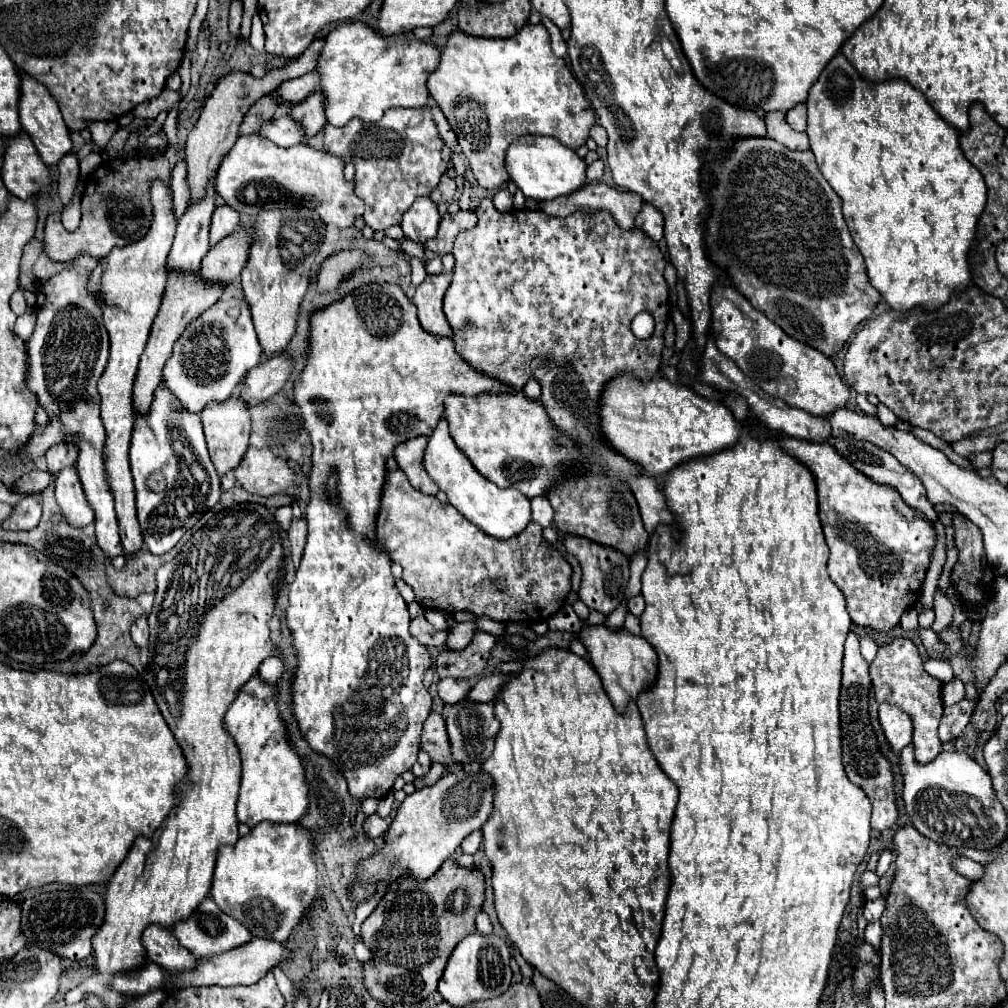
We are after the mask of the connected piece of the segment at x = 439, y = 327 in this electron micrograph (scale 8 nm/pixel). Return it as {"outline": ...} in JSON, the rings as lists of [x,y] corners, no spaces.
{"outline":[[[442,273],[442,275],[428,275],[416,289],[412,303],[418,309],[418,319],[420,325],[432,333],[432,335],[442,335],[442,337],[452,337],[454,331],[442,311],[442,299],[444,293],[450,285],[452,275]]]}

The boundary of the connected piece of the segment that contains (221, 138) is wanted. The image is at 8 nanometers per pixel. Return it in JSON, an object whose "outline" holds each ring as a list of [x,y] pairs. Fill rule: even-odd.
{"outline":[[[318,37],[310,43],[310,47],[302,53],[302,57],[298,57],[296,61],[288,63],[286,67],[282,69],[272,69],[268,75],[264,75],[262,79],[256,79],[252,77],[250,73],[242,73],[238,69],[234,71],[228,71],[214,87],[212,95],[206,99],[206,105],[200,113],[200,119],[198,123],[192,127],[192,131],[188,133],[188,141],[184,145],[184,151],[186,151],[186,163],[188,163],[188,183],[190,183],[190,191],[192,191],[192,199],[200,199],[202,197],[202,191],[206,187],[206,183],[214,177],[214,171],[218,169],[224,153],[230,151],[230,147],[236,143],[238,139],[238,127],[244,119],[244,115],[248,113],[250,105],[254,105],[260,97],[272,93],[278,83],[282,81],[288,81],[288,79],[294,79],[294,77],[300,77],[304,73],[310,73],[316,69],[316,63],[318,63],[318,57],[322,53],[322,47],[324,47],[324,37]]]}

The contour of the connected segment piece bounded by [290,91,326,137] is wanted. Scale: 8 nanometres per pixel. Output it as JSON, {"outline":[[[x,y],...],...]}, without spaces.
{"outline":[[[316,91],[306,101],[298,103],[298,107],[292,107],[290,117],[298,119],[298,123],[306,123],[306,131],[310,131],[310,137],[312,137],[312,135],[316,135],[326,125],[324,105],[326,105],[324,93]]]}

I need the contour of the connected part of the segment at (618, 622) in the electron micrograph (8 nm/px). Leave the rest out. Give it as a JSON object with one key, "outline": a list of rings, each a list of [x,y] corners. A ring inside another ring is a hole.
{"outline":[[[624,601],[605,620],[605,625],[611,630],[618,630],[623,627],[628,607]]]}

